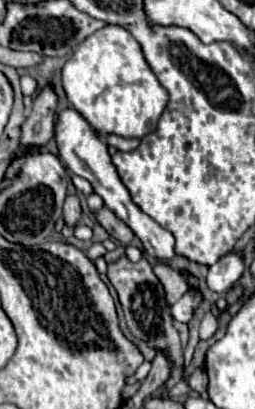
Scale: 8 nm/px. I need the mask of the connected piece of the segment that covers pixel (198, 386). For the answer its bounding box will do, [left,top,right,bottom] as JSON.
[184,370,208,392]

